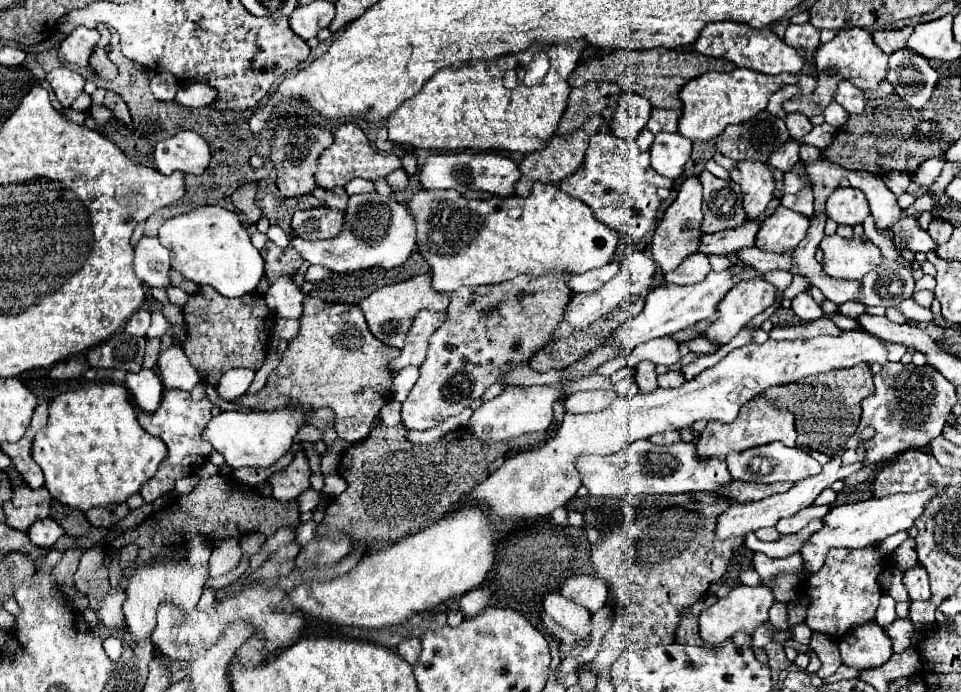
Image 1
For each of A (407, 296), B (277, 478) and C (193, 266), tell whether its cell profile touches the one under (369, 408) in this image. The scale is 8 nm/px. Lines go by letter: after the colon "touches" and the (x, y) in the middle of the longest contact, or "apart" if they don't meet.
A: touches (373, 334)
B: apart
C: apart

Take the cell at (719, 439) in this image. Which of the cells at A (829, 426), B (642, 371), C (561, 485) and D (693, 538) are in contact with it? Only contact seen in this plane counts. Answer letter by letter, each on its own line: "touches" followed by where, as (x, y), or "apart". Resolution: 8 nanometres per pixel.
A: touches (789, 410)
B: apart
C: touches (737, 415)
D: apart

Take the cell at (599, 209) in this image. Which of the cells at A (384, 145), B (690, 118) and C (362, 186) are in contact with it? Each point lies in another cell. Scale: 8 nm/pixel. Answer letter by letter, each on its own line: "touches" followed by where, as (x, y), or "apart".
A: apart
B: apart
C: apart

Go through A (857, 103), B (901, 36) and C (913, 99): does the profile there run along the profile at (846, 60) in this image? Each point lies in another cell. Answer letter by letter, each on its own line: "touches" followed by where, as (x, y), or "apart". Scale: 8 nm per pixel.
A: touches (852, 83)
B: touches (878, 46)
C: touches (888, 68)

